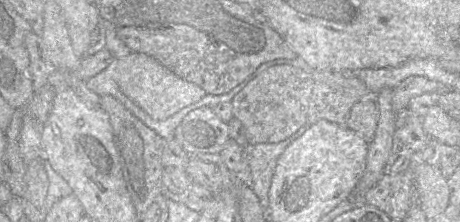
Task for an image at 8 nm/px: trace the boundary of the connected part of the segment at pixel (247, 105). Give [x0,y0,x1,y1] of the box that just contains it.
[231,64,312,145]

